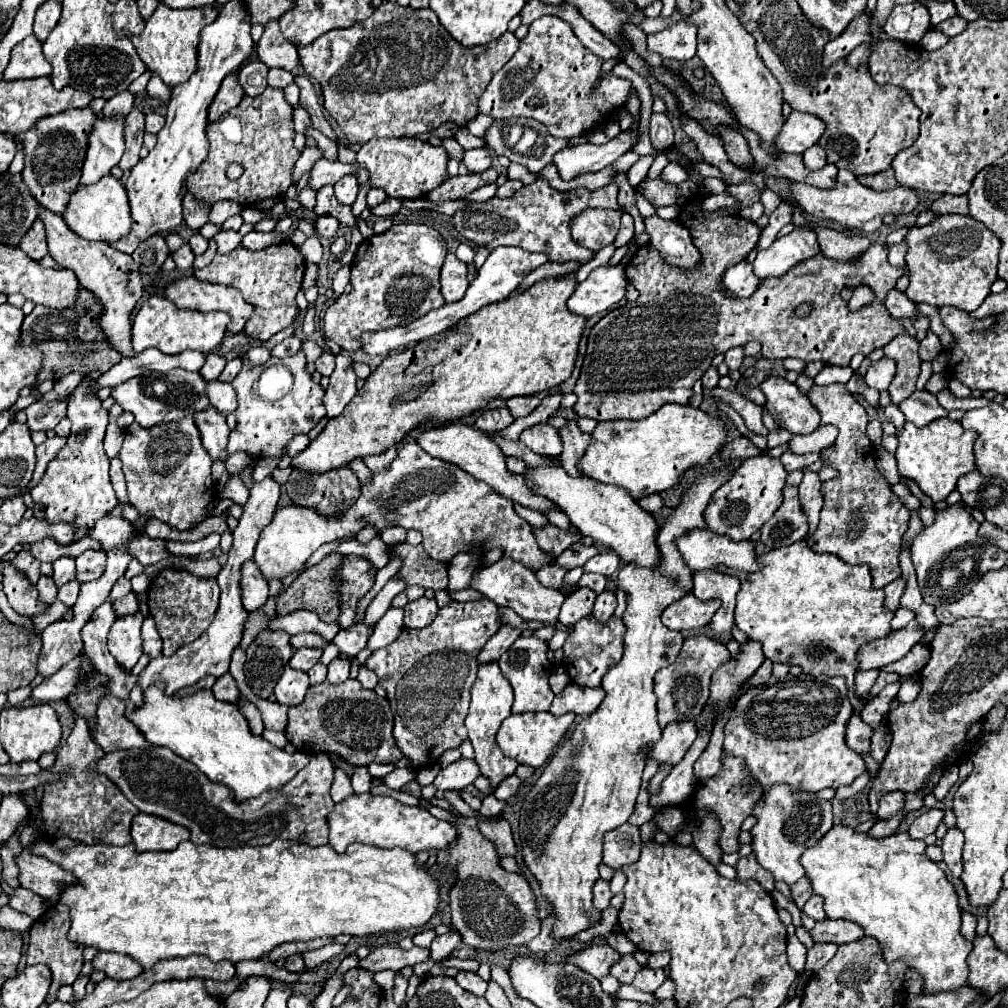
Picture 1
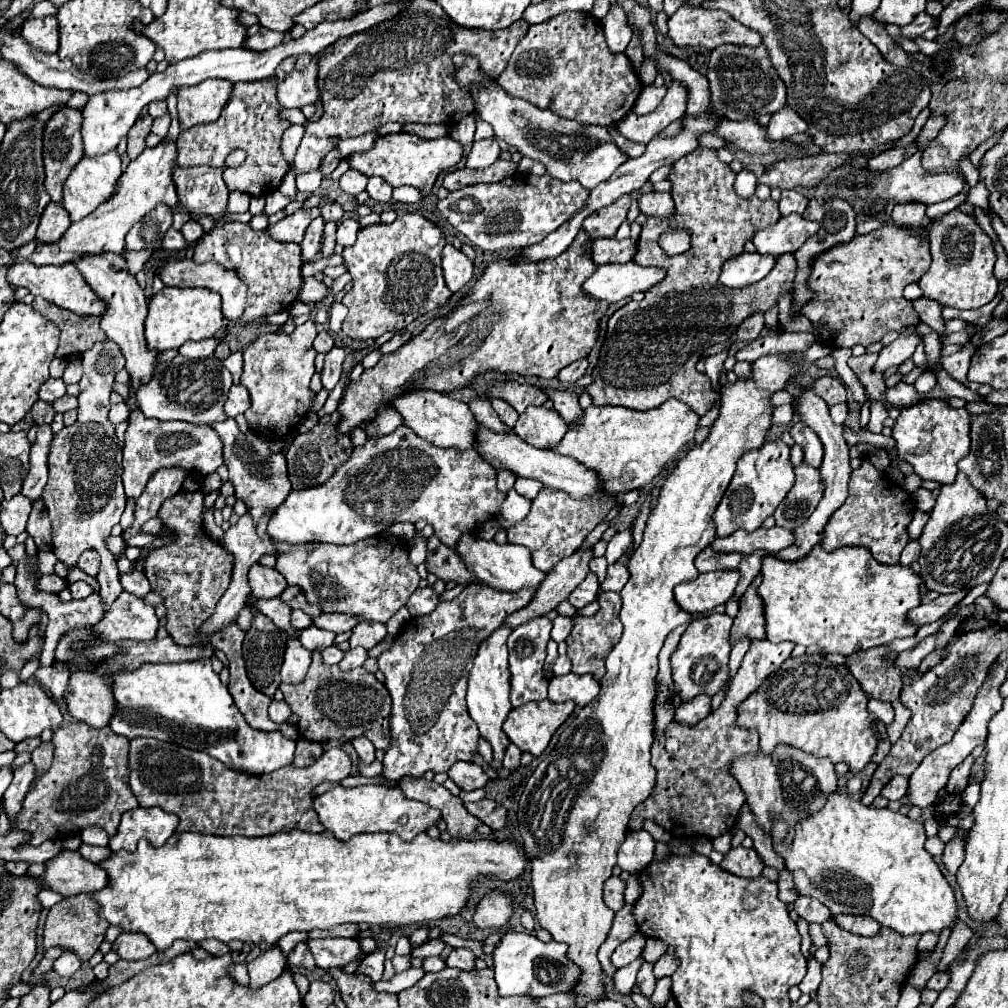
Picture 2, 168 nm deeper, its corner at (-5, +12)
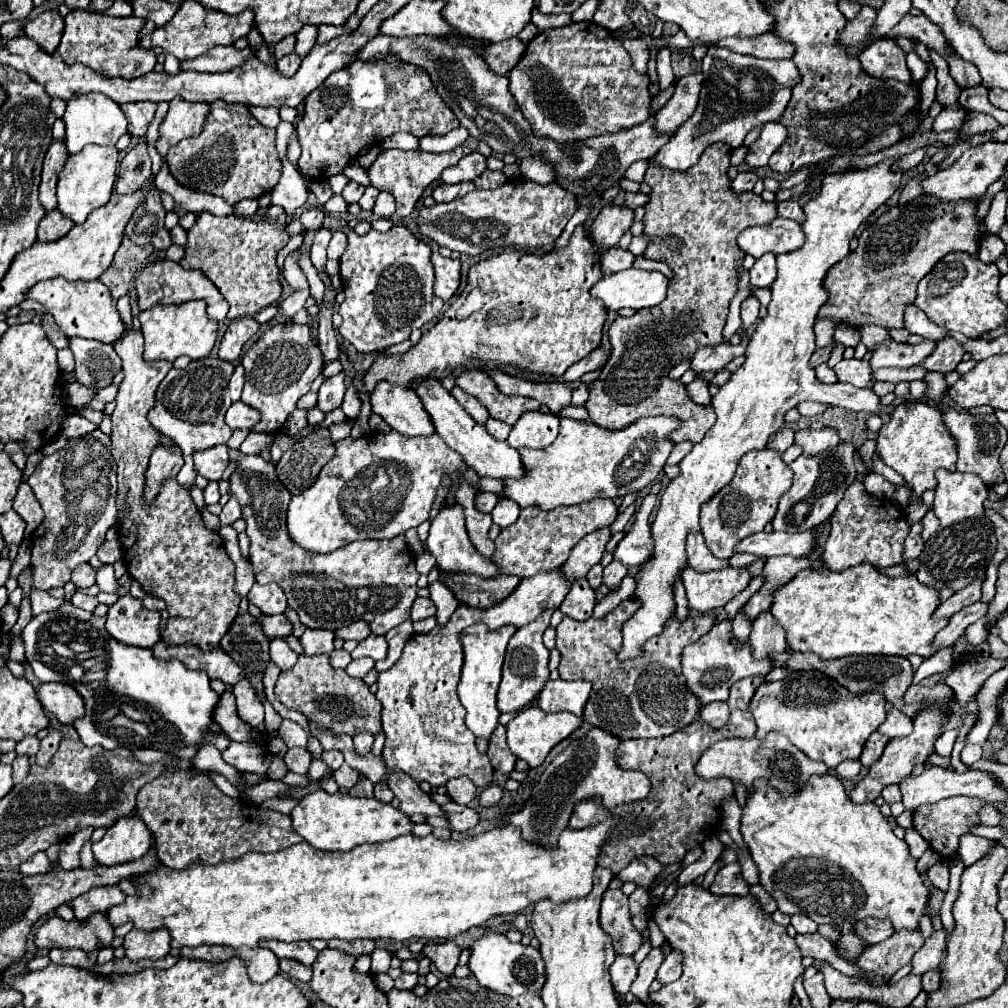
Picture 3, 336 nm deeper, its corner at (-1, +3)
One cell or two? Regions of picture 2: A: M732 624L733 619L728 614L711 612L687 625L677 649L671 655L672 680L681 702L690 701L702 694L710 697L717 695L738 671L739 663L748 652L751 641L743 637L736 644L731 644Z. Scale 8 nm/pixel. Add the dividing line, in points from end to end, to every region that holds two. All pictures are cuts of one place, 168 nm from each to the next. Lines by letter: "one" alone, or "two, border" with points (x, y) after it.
A: two, border (733, 644), (728, 659), (729, 677)

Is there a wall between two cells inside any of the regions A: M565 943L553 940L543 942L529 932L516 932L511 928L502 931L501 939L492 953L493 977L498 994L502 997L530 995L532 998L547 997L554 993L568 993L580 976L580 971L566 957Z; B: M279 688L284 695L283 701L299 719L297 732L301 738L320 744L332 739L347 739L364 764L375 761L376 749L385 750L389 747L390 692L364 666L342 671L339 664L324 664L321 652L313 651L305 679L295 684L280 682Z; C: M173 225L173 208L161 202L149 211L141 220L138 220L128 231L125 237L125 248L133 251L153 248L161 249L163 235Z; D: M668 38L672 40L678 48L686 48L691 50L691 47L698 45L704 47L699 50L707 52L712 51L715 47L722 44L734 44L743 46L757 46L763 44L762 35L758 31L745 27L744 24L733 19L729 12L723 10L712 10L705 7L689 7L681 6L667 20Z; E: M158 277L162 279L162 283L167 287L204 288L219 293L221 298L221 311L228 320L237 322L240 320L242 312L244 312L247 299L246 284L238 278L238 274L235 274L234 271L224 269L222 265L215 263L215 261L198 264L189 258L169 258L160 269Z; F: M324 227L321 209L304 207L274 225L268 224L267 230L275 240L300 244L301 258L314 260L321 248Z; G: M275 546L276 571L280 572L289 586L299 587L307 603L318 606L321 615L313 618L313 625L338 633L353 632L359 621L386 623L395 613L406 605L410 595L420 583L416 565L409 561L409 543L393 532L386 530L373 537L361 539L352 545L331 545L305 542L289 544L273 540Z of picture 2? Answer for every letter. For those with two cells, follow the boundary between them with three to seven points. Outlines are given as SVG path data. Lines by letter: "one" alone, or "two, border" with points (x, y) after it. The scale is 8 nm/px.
A: one
B: two, border (351, 742), (356, 736), (363, 735), (375, 749)
C: one
D: one
E: one
F: two, border (320, 217), (316, 217), (309, 224), (303, 239), (298, 243)
G: two, border (321, 614), (328, 612), (354, 614), (359, 620)

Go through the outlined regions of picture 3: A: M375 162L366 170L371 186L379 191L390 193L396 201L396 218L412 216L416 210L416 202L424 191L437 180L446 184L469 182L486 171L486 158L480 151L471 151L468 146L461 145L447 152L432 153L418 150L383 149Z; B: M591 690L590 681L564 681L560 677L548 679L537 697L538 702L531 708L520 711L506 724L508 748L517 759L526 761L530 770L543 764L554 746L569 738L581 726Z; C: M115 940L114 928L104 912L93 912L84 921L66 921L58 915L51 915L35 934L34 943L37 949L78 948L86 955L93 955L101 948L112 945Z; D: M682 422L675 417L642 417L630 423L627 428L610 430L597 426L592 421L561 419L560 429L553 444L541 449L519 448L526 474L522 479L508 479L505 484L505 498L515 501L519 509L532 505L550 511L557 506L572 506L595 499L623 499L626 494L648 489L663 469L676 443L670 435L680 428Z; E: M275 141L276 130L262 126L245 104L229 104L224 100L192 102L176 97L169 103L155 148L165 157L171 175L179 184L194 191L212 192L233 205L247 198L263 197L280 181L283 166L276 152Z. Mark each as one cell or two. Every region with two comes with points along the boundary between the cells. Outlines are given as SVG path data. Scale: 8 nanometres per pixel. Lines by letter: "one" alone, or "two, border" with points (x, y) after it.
A: two, border (471, 151), (454, 165), (448, 167), (439, 176), (439, 179)
B: two, border (535, 704), (547, 712), (567, 710), (582, 717)
C: one
D: one
E: two, border (210, 103), (201, 131), (172, 145), (165, 156)

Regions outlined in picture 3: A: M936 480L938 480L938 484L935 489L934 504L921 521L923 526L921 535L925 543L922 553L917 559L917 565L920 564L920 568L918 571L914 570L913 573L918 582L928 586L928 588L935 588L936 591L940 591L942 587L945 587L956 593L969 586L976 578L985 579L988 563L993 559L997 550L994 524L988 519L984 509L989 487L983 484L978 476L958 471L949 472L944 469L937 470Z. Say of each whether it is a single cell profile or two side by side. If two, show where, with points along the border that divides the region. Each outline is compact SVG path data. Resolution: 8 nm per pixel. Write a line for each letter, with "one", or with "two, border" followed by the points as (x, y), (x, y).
A: two, border (930, 507), (937, 517), (938, 526), (925, 541)

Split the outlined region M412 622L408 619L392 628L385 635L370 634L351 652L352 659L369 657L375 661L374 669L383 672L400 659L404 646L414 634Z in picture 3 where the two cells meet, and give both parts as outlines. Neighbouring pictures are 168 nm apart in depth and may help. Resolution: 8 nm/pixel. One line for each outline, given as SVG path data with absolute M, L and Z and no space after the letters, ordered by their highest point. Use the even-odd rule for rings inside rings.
M409 619L405 620L400 626L392 628L392 630L385 634L388 643L388 652L384 659L375 661L374 669L376 671L383 672L387 668L391 668L400 659L406 642L414 634L412 624Z
M370 634L351 652L352 659L369 657L374 661L380 661L386 657L388 652L388 643L385 635Z

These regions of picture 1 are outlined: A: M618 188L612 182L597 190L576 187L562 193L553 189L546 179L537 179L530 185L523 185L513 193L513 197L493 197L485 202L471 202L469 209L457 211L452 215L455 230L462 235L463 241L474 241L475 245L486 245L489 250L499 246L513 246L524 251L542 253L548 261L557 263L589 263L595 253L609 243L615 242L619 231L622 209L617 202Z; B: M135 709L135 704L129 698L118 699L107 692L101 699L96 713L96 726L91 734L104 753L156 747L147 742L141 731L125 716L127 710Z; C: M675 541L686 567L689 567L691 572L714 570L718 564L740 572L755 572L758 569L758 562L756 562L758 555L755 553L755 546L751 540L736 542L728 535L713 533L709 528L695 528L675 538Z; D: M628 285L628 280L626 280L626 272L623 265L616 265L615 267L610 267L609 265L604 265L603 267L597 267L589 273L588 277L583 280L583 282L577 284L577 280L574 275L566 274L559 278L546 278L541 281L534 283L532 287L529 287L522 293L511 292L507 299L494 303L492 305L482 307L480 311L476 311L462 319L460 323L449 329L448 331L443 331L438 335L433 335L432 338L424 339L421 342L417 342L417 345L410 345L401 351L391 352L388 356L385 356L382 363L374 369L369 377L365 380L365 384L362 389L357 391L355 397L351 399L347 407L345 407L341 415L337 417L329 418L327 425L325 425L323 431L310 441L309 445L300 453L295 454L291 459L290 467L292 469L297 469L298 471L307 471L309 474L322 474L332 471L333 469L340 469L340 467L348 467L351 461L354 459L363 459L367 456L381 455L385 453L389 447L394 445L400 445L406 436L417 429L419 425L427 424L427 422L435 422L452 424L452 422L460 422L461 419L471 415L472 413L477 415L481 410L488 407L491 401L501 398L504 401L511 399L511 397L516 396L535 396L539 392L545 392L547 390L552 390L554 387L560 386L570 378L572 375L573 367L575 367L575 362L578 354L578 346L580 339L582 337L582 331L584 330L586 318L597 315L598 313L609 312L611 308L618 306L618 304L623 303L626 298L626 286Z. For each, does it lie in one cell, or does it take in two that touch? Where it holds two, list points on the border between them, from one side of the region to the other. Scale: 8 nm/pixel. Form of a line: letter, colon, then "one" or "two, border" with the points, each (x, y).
A: two, border (620, 209), (586, 206), (568, 222), (570, 236), (586, 249), (595, 252)
B: one
C: one
D: two, border (578, 284), (568, 297), (566, 306), (573, 313), (586, 317)

